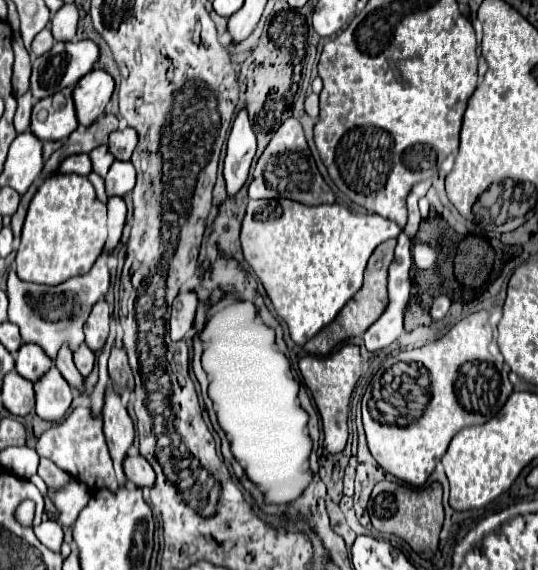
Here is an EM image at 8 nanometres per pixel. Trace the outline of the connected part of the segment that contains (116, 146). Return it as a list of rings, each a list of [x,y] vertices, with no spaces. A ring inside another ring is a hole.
[[[120,127],[108,137],[108,151],[114,155],[118,161],[128,161],[134,147],[138,143],[138,135],[130,127]]]

